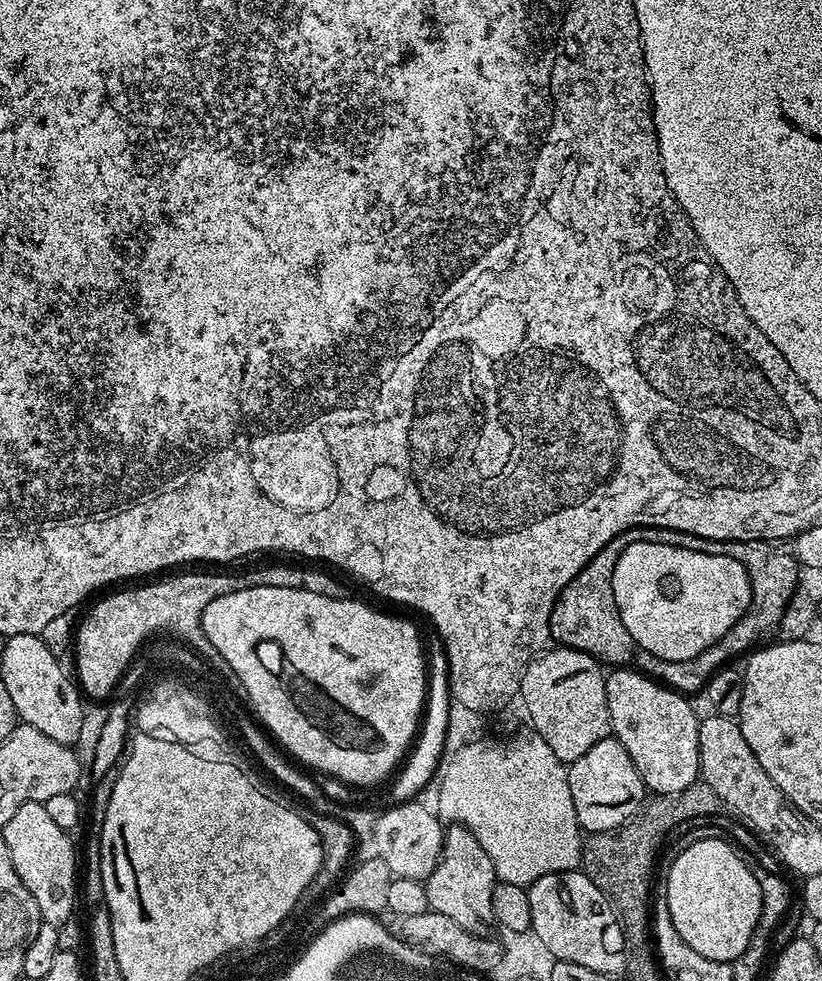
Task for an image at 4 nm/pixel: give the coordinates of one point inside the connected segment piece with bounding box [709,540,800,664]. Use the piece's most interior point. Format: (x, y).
(773, 572)

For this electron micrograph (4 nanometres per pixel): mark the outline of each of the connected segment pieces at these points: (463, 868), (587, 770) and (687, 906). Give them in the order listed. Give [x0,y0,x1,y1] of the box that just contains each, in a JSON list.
[[424,824,497,936],[567,738,646,833],[668,838,763,962]]

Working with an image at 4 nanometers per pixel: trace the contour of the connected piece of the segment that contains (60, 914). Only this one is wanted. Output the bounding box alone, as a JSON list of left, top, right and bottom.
[2,800,76,926]

